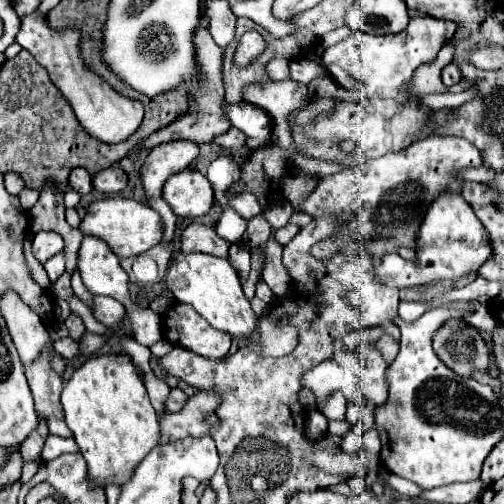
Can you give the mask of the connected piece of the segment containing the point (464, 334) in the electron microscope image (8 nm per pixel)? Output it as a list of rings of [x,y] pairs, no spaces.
[[[463,319],[445,321],[433,335],[433,349],[461,377],[473,377],[475,371],[489,371],[493,355],[481,333]]]

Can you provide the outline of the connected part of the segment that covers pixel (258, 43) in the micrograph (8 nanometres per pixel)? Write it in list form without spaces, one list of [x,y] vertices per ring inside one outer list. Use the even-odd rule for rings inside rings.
[[[247,31],[247,33],[241,37],[239,45],[237,45],[237,51],[235,51],[233,61],[235,61],[237,67],[245,69],[245,67],[249,67],[265,49],[267,49],[267,41],[263,39],[263,35],[261,35],[259,31]]]

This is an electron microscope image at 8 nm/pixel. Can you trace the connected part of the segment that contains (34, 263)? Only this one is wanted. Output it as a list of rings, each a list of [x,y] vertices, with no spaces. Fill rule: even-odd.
[[[29,241],[25,243],[25,260],[33,279],[43,289],[50,288],[52,283],[49,280],[43,265],[35,258],[33,253],[31,253],[31,243],[29,243]]]

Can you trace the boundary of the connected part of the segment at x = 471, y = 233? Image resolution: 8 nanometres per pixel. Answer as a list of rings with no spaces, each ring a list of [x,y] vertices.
[[[441,193],[437,195],[417,229],[415,235],[417,243],[417,257],[415,261],[403,259],[399,253],[391,253],[383,259],[383,263],[377,267],[377,275],[397,289],[413,287],[413,285],[429,285],[439,281],[455,281],[467,273],[477,273],[483,261],[491,257],[491,243],[489,233],[477,219],[473,207],[463,199],[461,193]]]

